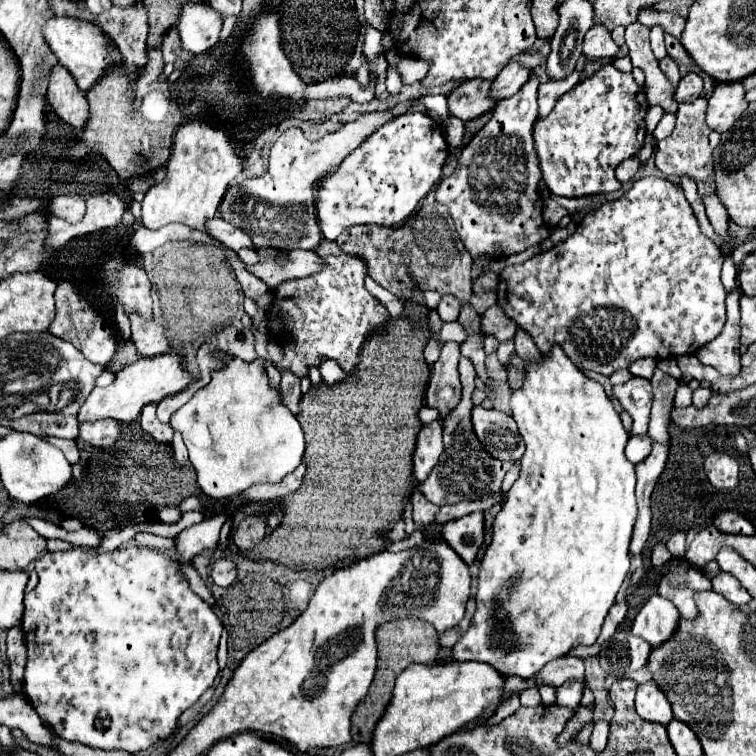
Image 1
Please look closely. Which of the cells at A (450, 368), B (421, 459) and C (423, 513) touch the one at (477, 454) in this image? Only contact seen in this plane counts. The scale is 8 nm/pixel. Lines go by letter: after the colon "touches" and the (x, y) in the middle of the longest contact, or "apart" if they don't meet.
A: touches (460, 389)
B: touches (439, 455)
C: touches (426, 498)

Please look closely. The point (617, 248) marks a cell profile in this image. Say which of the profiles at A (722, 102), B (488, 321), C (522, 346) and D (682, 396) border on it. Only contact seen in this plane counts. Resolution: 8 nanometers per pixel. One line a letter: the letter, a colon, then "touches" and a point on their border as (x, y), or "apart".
A: apart
B: touches (507, 316)
C: touches (531, 340)
D: apart

